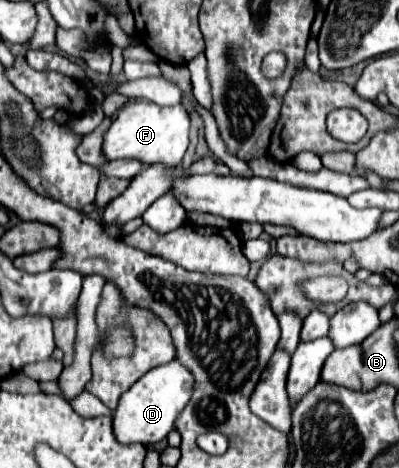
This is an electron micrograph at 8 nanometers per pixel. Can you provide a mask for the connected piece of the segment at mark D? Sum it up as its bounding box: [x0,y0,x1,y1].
[114,359,194,445]

